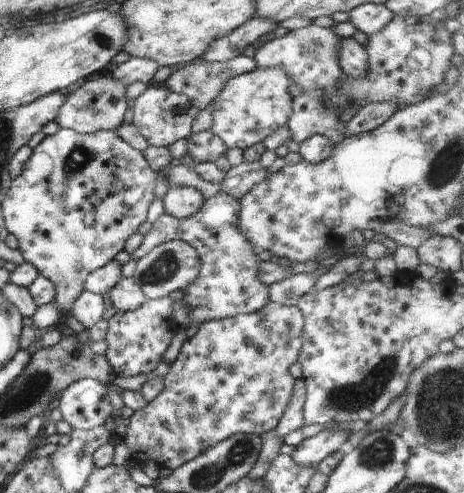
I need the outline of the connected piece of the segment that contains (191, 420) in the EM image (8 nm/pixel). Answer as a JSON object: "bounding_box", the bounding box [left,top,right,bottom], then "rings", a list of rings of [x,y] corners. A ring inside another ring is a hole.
{"bounding_box":[122,301,303,470],"rings":[[[272,301],[251,314],[200,323],[196,335],[182,344],[180,353],[165,376],[162,391],[146,407],[136,410],[127,421],[122,442],[130,445],[133,461],[143,465],[146,461],[154,462],[160,469],[168,467],[175,470],[231,435],[263,436],[274,430],[293,392],[295,379],[288,369],[298,361],[303,346],[303,325],[303,313],[298,306],[285,306]]]}

